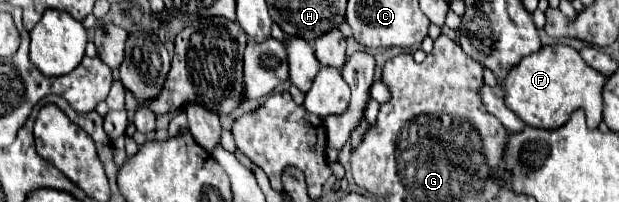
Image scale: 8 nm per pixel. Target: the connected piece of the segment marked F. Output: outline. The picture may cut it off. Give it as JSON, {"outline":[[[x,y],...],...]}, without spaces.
{"outline":[[[543,45],[537,53],[523,57],[499,83],[505,93],[505,105],[521,117],[525,125],[557,129],[567,123],[575,109],[583,109],[587,125],[595,129],[603,119],[603,75],[581,61],[579,51],[569,45]]]}

